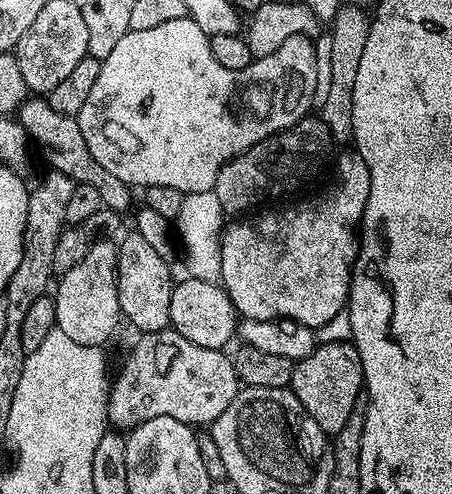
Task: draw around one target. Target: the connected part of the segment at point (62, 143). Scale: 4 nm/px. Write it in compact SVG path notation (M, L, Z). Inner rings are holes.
M29 97L25 99L18 112L18 122L22 129L26 129L29 140L40 150L40 155L49 164L47 165L53 171L61 171L66 177L70 177L75 184L91 185L98 191L103 206L109 207L112 211L121 213L131 212L133 188L127 183L118 181L114 173L102 169L102 164L94 158L94 153L86 145L86 137L82 137L80 120L75 115L58 113L54 105L48 103L44 97Z

